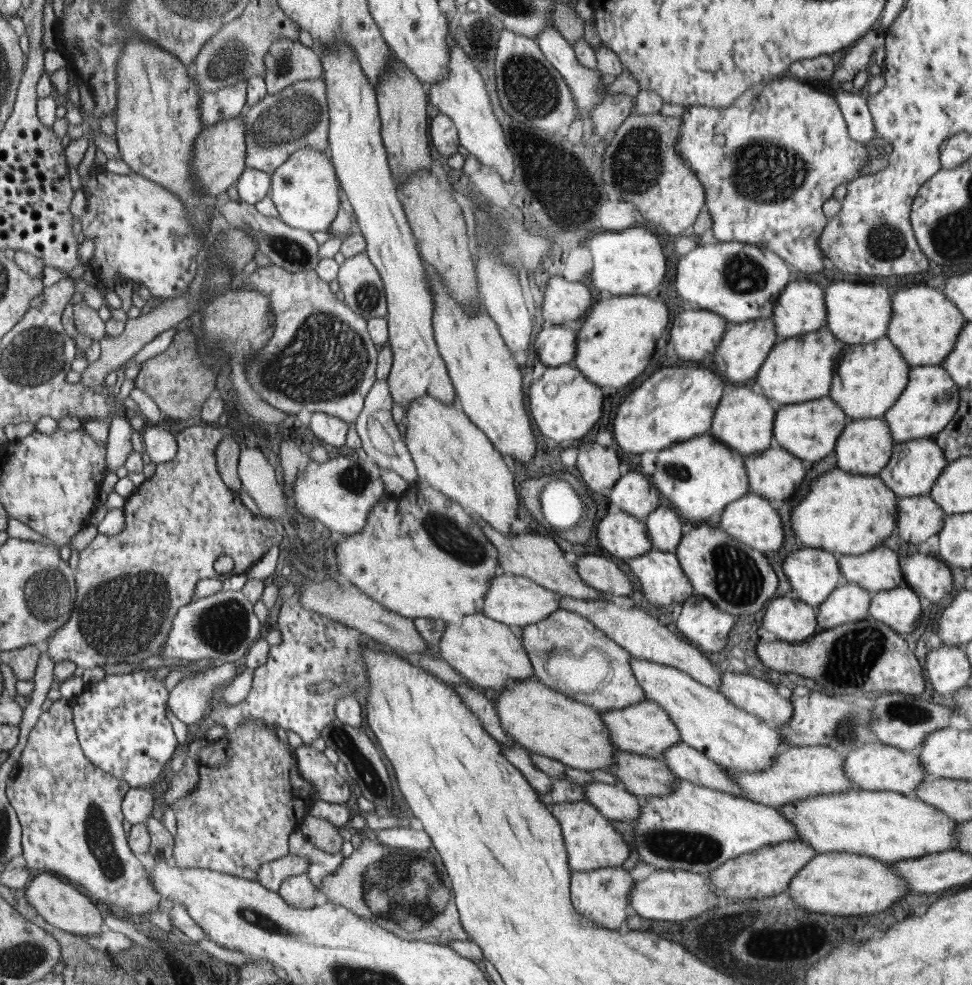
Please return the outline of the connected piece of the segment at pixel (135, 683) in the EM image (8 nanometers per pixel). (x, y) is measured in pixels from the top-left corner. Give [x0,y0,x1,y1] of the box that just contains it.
[68,667,178,788]

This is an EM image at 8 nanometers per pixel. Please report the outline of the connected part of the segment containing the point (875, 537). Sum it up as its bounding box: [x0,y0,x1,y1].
[788,469,899,556]

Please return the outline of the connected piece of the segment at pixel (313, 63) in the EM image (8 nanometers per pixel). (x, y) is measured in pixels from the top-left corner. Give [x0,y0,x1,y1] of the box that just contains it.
[264,39,323,96]

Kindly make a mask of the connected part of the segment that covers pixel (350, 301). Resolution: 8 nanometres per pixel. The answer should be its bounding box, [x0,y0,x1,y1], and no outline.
[337,250,388,320]

